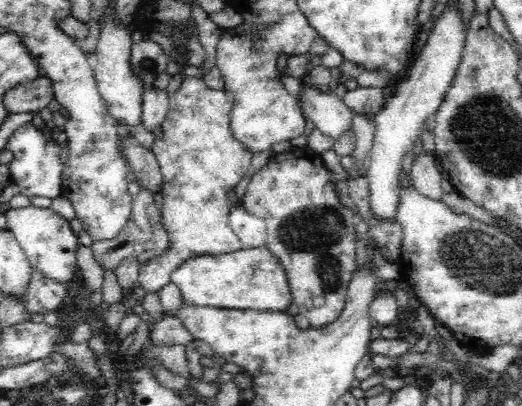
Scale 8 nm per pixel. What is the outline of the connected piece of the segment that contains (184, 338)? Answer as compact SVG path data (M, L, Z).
M164 315L160 321L150 321L149 337L150 341L158 346L166 344L185 346L189 341L194 341L193 335L184 327L182 321L172 315Z

